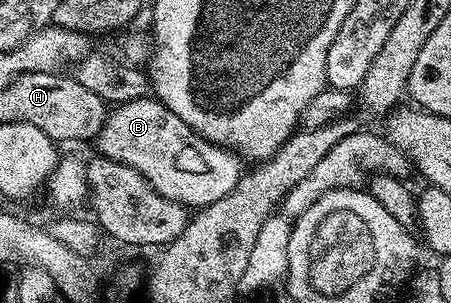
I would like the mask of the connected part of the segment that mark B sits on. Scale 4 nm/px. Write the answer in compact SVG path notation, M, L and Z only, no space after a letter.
M156 97L116 104L106 114L105 124L103 129L99 129L95 146L103 157L131 165L131 169L139 172L156 191L163 193L163 197L183 203L189 209L200 209L219 201L219 197L227 197L227 193L235 189L243 174L242 160L234 152L226 151L224 147L218 147L216 143L199 137L199 133L179 121L179 117L175 117L175 113L171 113L171 109L167 109Z

